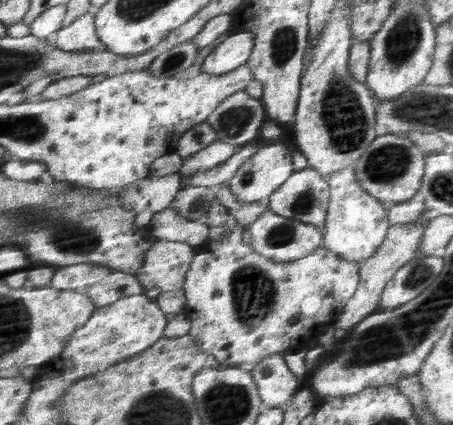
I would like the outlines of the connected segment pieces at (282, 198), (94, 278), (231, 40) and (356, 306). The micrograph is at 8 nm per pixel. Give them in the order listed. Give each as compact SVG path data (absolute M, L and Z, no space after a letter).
M312 167L294 172L269 198L267 208L296 222L323 228L330 197L326 176Z
M92 263L59 268L50 285L60 290L76 290L86 294L96 301L98 308L146 292L137 275Z
M238 31L226 39L202 66L202 72L214 75L228 73L249 61L255 50L254 33Z
M426 210L420 220L412 224L391 224L385 242L378 248L370 258L360 262L360 285L352 300L348 302L345 309L337 316L334 328L344 328L351 330L360 321L365 320L369 314L380 309L381 295L385 292L385 287L389 284L390 278L397 274L397 270L404 266L408 261L418 257L418 243L422 241L422 235L428 226L432 216L436 212Z

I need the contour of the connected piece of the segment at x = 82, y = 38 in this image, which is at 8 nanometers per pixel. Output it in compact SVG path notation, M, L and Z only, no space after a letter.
M98 9L78 18L68 28L62 28L57 34L57 46L67 52L77 51L107 51L104 41L98 33Z

